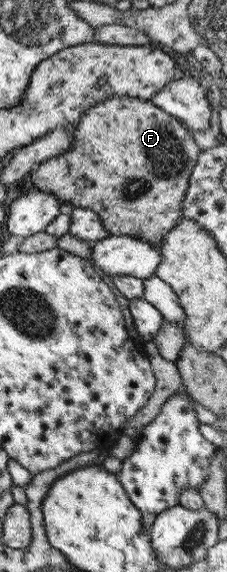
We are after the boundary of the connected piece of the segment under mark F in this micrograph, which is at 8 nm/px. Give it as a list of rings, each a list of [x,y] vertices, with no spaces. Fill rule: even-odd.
[[[113,96],[101,100],[85,110],[78,122],[73,125],[70,137],[72,138],[70,147],[62,155],[45,159],[35,171],[30,172],[33,188],[43,193],[55,195],[60,204],[69,204],[73,208],[87,208],[94,211],[99,216],[103,227],[113,236],[133,236],[151,244],[160,244],[169,229],[182,217],[181,203],[188,189],[188,177],[200,155],[199,147],[195,145],[195,141],[188,134],[188,131],[181,126],[181,122],[165,111],[161,111],[161,108],[153,105],[149,100],[140,100],[129,96]]]

